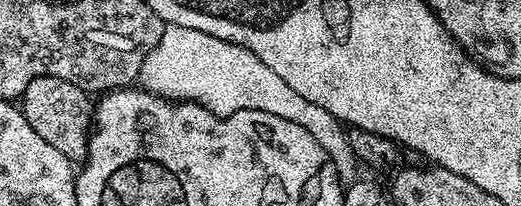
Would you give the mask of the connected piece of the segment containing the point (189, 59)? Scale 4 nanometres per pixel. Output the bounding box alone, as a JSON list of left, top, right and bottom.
[139,27,359,185]

